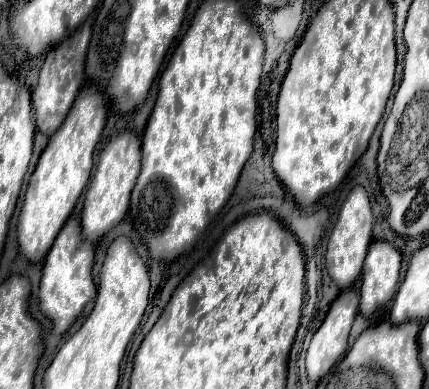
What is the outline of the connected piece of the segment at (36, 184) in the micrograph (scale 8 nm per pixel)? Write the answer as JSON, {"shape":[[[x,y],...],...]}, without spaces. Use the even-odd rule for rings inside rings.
{"shape":[[[94,85],[84,87],[76,97],[76,103],[68,113],[68,119],[64,119],[60,131],[56,131],[56,135],[50,137],[46,149],[42,151],[38,165],[30,177],[18,219],[18,245],[20,253],[26,259],[42,261],[48,249],[52,247],[58,231],[70,217],[78,197],[82,195],[90,179],[92,155],[106,125],[106,115],[108,105],[104,95],[100,95],[100,91],[94,89]]]}

